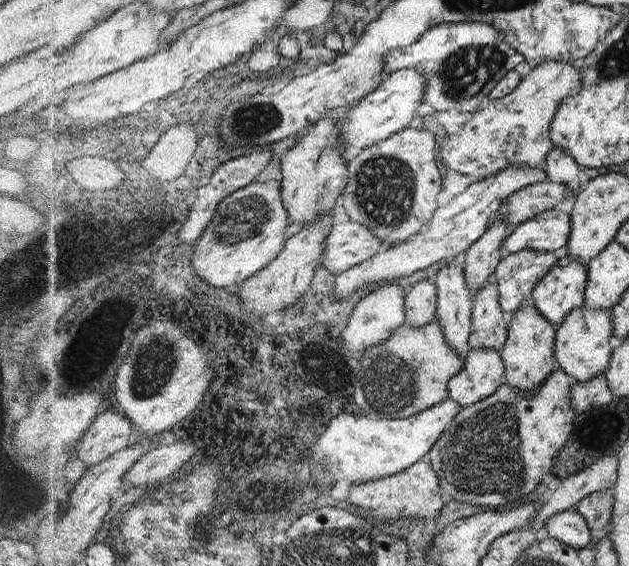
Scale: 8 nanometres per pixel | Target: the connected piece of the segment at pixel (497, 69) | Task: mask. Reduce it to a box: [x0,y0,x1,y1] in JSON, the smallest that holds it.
[386,21,526,112]

